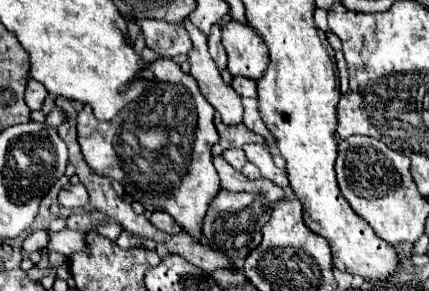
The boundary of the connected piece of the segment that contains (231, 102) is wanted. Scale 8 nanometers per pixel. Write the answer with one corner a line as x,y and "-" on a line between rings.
185,19
183,25
187,27
193,41
193,49
189,51
189,63
191,63
191,75
197,79
201,93
215,107
215,111
221,113
223,123
239,125
243,121
241,97
221,79
221,73
209,55
207,37
197,27
193,27
189,19

